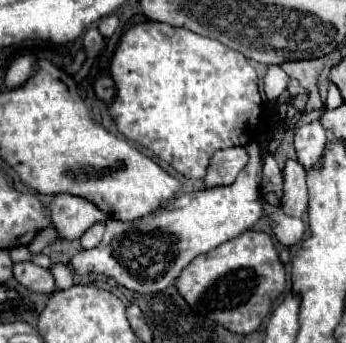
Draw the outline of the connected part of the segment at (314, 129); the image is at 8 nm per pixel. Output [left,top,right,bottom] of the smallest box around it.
[295,122,327,170]

